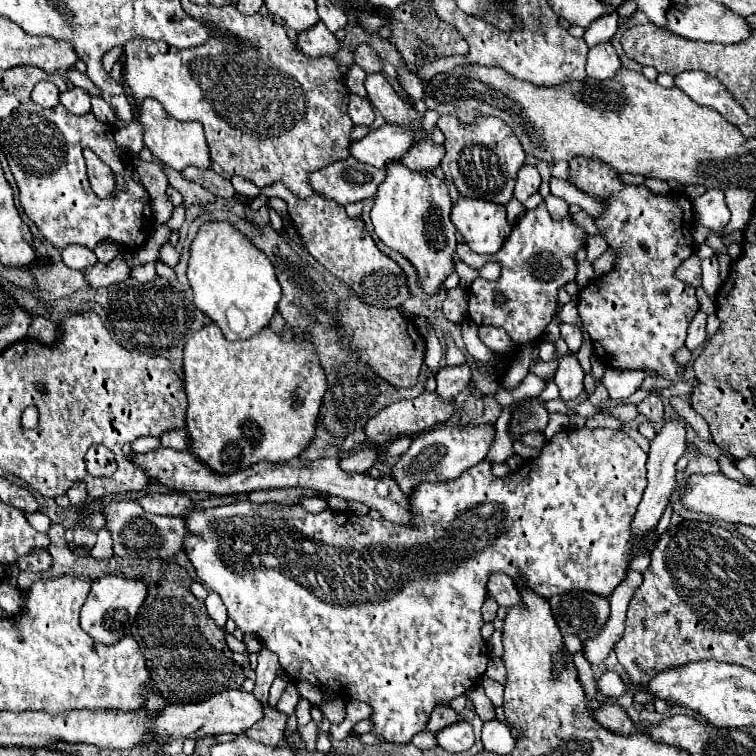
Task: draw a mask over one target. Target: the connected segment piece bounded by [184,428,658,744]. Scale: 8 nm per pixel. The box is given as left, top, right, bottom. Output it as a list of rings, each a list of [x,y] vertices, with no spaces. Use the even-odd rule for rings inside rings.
[[[566,428],[558,434],[554,434],[544,448],[540,450],[540,456],[534,460],[528,460],[524,466],[520,466],[516,472],[508,474],[506,478],[496,478],[492,474],[490,462],[480,462],[468,470],[464,470],[454,480],[444,482],[422,482],[408,494],[408,504],[412,512],[412,526],[404,524],[392,524],[384,518],[370,520],[370,516],[356,516],[350,512],[334,512],[326,508],[320,514],[310,514],[302,506],[288,506],[288,504],[250,504],[246,500],[234,502],[220,508],[208,508],[208,510],[194,510],[184,520],[188,522],[188,530],[192,532],[190,538],[186,538],[186,556],[196,568],[196,574],[204,586],[208,586],[212,592],[216,592],[222,602],[228,608],[230,620],[236,622],[236,626],[244,634],[258,636],[268,650],[272,650],[280,666],[286,674],[290,674],[298,682],[310,682],[318,688],[332,688],[338,696],[348,694],[352,700],[366,702],[372,706],[372,734],[384,740],[386,744],[408,744],[414,734],[420,734],[426,730],[428,718],[432,710],[438,706],[438,702],[450,702],[464,692],[468,692],[474,684],[480,682],[480,678],[486,672],[488,660],[490,660],[490,648],[484,642],[480,630],[482,630],[482,604],[488,598],[488,578],[494,572],[508,574],[516,582],[522,582],[526,576],[526,586],[534,590],[542,598],[552,598],[560,592],[580,590],[580,592],[592,592],[602,598],[610,598],[614,588],[624,580],[630,560],[638,554],[650,554],[658,542],[658,532],[648,530],[640,536],[640,548],[634,548],[634,542],[638,540],[632,534],[632,520],[636,514],[636,506],[642,500],[644,488],[648,484],[646,480],[646,454],[640,450],[640,446],[626,436],[620,430],[588,430],[588,428]]]

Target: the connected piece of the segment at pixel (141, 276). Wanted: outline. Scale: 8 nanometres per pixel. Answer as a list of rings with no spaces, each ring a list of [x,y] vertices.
[[[156,261],[149,262],[148,264],[133,268],[130,275],[133,278],[138,278],[140,282],[148,282],[148,280],[152,280],[152,278],[157,275],[155,271],[155,262]]]

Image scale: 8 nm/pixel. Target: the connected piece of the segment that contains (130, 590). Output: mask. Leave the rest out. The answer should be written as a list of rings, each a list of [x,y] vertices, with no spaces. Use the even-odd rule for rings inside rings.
[[[104,576],[104,578],[92,582],[90,594],[80,612],[80,624],[88,632],[88,636],[92,636],[96,642],[102,642],[106,646],[116,644],[120,638],[124,638],[130,632],[136,612],[142,606],[144,598],[146,598],[146,586],[140,580]]]

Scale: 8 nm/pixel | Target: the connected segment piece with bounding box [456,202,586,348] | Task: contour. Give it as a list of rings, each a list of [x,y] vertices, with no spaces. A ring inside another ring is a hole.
[[[542,202],[538,208],[528,210],[520,222],[512,228],[510,236],[506,238],[500,252],[492,256],[482,256],[470,250],[470,246],[460,240],[456,246],[458,258],[468,264],[470,268],[480,270],[488,262],[498,262],[502,266],[500,278],[488,282],[484,278],[476,278],[470,286],[470,300],[468,300],[468,318],[476,326],[500,326],[508,332],[510,340],[524,348],[532,342],[538,342],[544,336],[546,326],[556,314],[558,306],[558,288],[566,286],[576,276],[576,262],[574,252],[586,246],[586,234],[572,224],[572,218],[566,216],[560,222],[554,222]],[[494,292],[502,292],[508,296],[504,306],[494,306]]]

